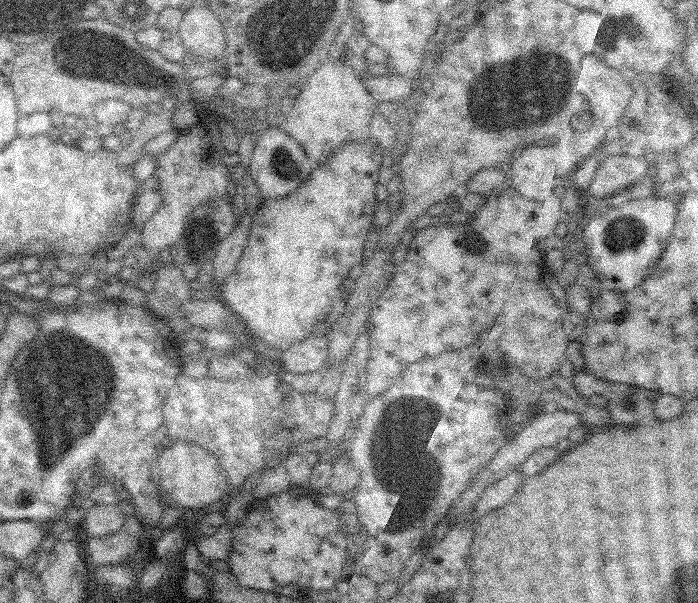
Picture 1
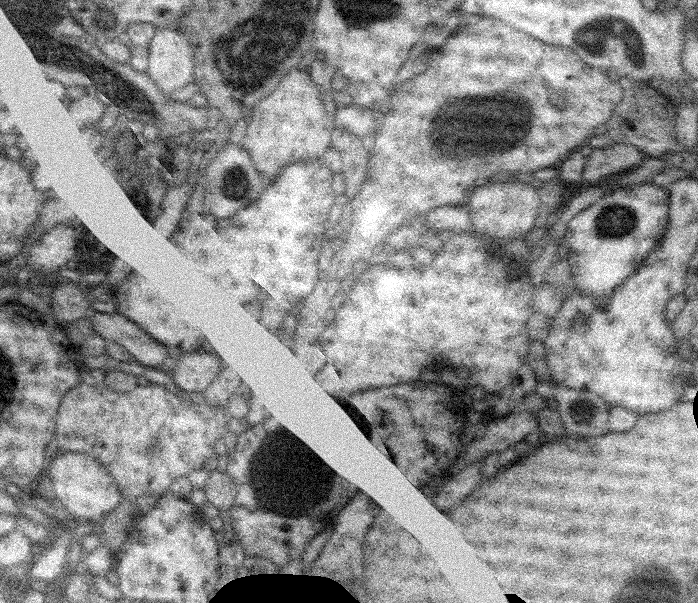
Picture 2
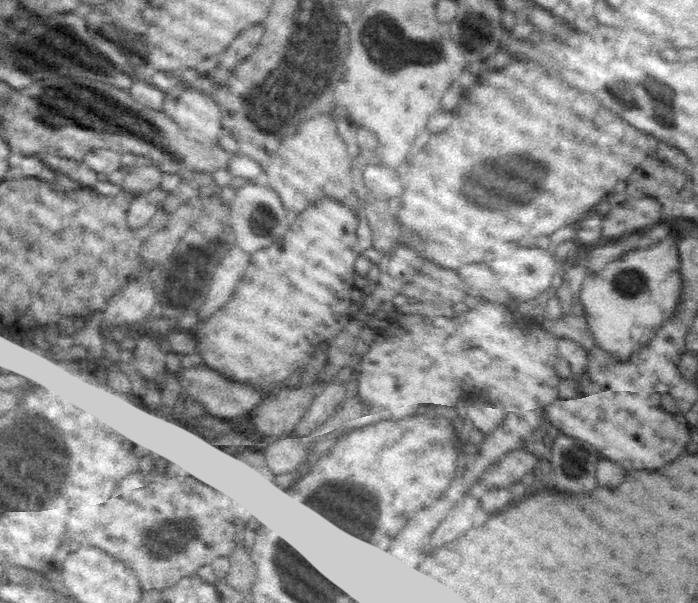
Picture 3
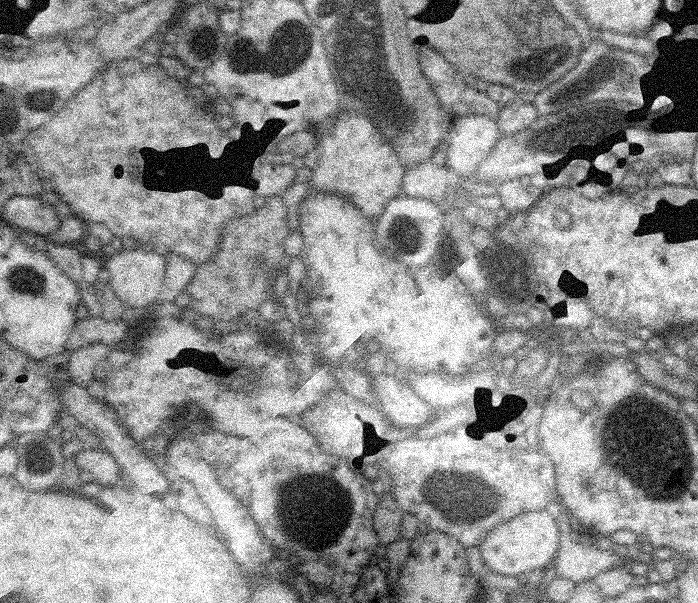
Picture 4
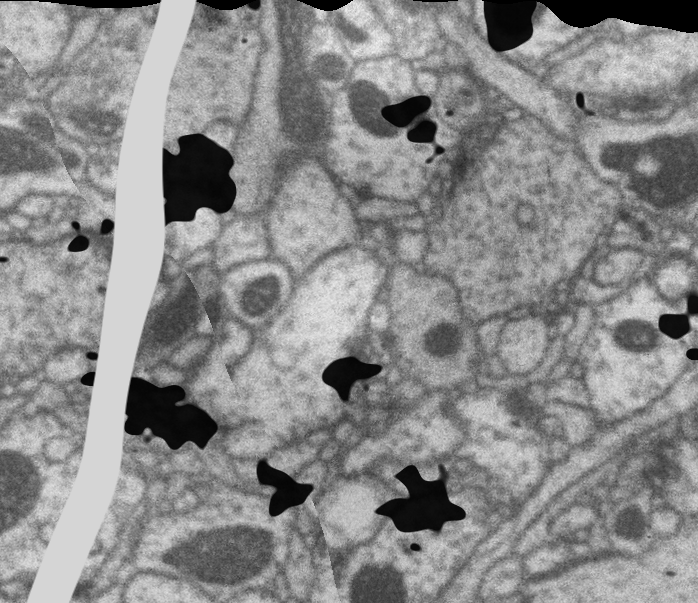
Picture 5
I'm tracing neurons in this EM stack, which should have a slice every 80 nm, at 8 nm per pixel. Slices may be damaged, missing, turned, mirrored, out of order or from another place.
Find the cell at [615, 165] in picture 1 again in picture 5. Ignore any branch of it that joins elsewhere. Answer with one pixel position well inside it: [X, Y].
[616, 267]

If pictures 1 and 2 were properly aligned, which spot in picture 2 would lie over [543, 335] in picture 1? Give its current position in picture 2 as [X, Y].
[503, 336]

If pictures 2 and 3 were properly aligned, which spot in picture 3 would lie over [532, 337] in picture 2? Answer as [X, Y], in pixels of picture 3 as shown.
[560, 378]

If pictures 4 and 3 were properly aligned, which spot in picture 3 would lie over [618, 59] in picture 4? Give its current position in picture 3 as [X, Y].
[57, 36]

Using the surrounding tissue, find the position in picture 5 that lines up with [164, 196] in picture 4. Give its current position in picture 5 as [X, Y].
[499, 255]

